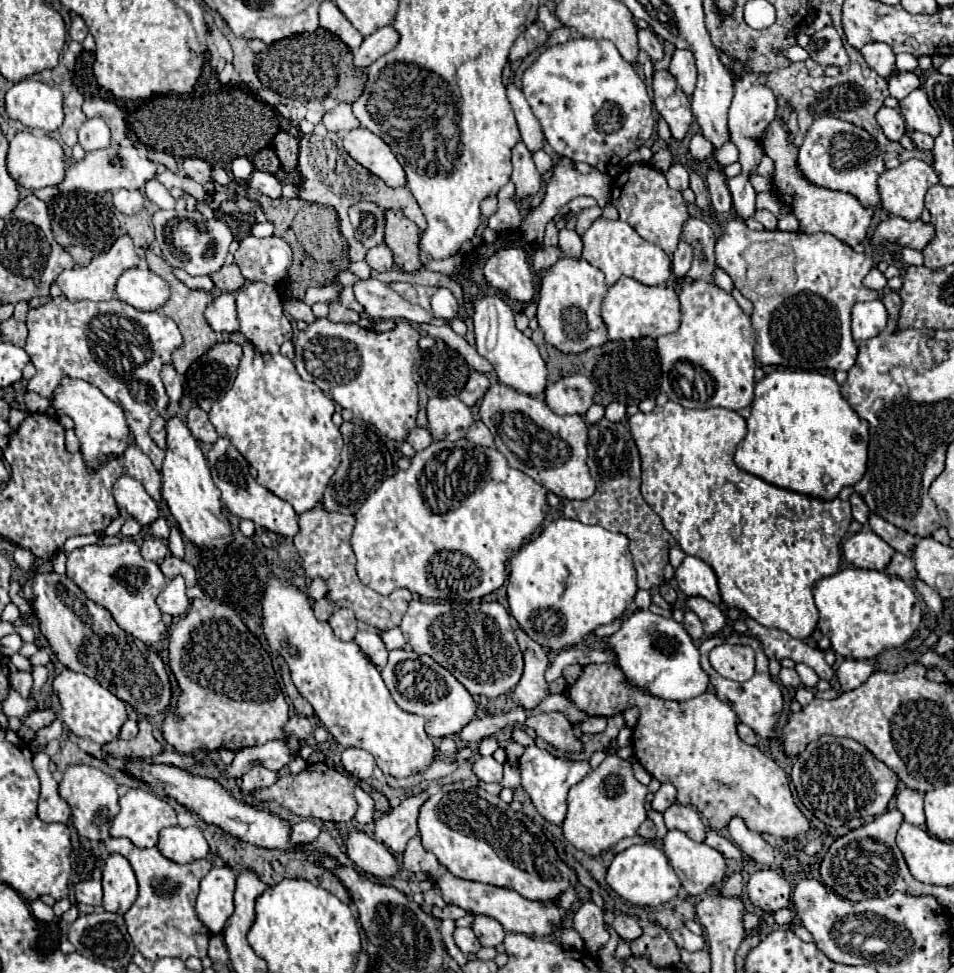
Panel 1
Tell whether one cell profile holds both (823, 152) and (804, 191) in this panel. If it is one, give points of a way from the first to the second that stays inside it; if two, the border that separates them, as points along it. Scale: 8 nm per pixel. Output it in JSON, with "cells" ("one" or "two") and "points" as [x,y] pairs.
{"cells":"two","points":[[799,148],[797,165],[802,176],[808,182],[828,190],[852,194],[864,208],[872,210]]}

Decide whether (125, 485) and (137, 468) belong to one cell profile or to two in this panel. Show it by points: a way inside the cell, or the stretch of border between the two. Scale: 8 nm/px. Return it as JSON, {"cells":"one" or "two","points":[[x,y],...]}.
{"cells":"two","points":[[124,472],[128,473],[132,478],[139,480],[146,489],[146,492],[157,503]]}

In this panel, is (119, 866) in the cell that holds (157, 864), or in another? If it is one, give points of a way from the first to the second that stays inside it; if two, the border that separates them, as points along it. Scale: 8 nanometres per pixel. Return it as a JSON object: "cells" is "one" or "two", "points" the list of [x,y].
{"cells":"two","points":[[109,855],[121,854],[124,856],[130,862],[130,866],[132,866],[132,870],[134,870],[137,878],[138,897],[128,912],[123,915]]}

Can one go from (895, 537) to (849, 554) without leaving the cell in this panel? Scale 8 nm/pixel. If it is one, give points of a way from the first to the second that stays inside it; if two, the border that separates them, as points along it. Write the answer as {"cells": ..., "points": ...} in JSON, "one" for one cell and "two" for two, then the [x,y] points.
{"cells":"two","points":[[867,525],[884,542],[892,546],[895,552]]}

